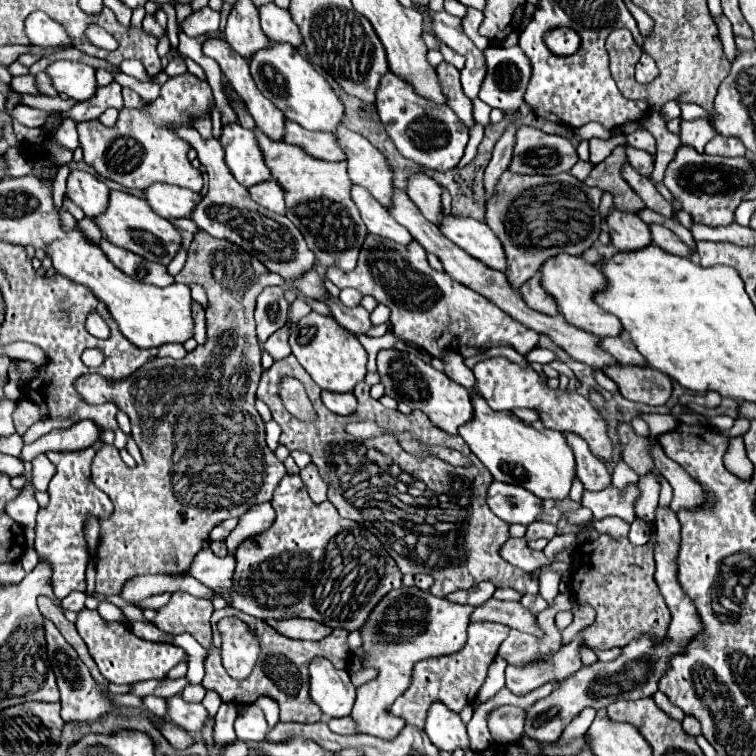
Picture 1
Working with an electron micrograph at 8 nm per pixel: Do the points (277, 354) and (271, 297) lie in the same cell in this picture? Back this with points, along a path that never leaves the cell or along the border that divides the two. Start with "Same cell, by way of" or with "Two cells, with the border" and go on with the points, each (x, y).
Two cells, with the border (260, 344), (266, 342), (266, 340), (268, 340), (268, 338), (270, 338), (272, 334), (275, 334), (277, 331), (280, 331), (285, 325), (288, 324)

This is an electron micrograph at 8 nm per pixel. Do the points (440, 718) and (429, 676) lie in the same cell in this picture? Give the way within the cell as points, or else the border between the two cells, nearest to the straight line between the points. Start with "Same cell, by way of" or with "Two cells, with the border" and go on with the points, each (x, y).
Two cells, with the border (425, 731), (428, 712), (433, 703), (442, 703), (443, 705), (445, 705), (446, 708), (448, 708), (449, 711), (459, 713)

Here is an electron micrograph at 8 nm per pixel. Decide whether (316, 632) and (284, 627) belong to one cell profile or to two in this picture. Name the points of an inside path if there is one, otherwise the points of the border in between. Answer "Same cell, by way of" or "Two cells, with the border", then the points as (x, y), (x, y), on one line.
Same cell, by way of (301, 627)

